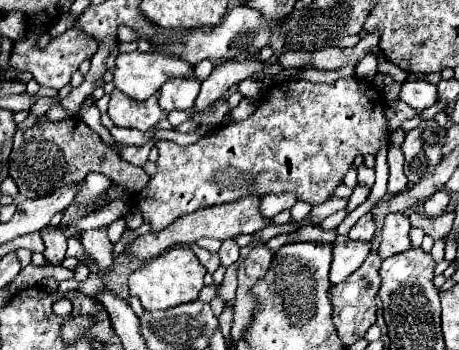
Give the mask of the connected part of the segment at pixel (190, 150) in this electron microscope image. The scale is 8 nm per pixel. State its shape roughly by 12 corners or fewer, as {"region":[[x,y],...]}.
{"region":[[358,77],[286,81],[190,145],[158,141],[152,231],[258,193],[320,205],[386,137]]}

